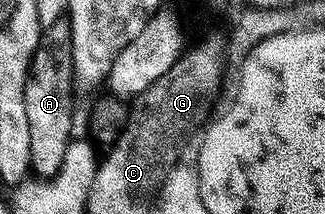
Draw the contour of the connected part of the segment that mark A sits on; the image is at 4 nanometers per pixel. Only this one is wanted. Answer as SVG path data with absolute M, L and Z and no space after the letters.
M64 18L53 22L53 26L43 28L37 50L31 59L31 73L27 76L25 86L25 115L29 118L29 158L31 172L39 178L50 178L61 170L61 162L65 162L65 150L71 145L73 133L71 127L75 124L75 59L71 49L71 22Z

